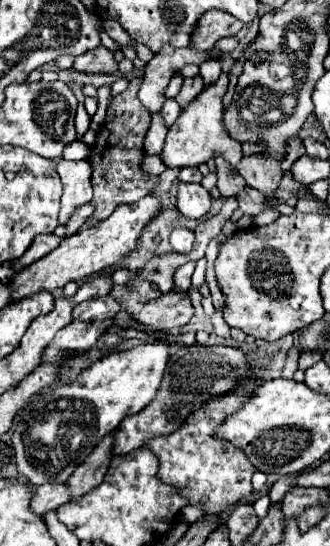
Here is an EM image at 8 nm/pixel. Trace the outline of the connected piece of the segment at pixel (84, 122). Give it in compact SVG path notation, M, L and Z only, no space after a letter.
M79 103L75 114L75 129L77 132L77 139L81 137L90 128L91 118L87 115L83 103Z

